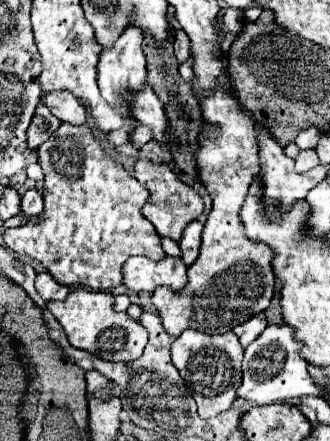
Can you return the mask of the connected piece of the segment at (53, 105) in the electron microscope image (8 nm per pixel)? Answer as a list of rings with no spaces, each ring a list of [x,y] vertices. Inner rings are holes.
[[[49,92],[45,98],[45,106],[61,122],[79,126],[79,124],[85,124],[87,120],[87,110],[71,92]]]

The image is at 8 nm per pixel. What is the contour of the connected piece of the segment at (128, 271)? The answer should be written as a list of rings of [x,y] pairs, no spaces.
[[[131,256],[123,266],[123,282],[133,292],[155,292],[159,286],[179,292],[187,284],[187,266],[181,258],[173,256],[165,256],[159,262]]]

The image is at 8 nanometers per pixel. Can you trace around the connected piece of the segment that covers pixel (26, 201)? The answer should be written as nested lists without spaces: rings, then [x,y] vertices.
[[[27,190],[21,198],[21,212],[25,216],[37,216],[43,212],[43,200],[39,190]]]

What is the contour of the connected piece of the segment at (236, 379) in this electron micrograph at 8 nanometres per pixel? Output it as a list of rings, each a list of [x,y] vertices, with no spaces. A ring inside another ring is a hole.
[[[185,330],[179,338],[175,338],[171,346],[171,358],[185,386],[191,390],[191,396],[197,402],[197,412],[201,418],[207,420],[231,408],[233,400],[237,398],[243,360],[243,346],[239,344],[233,332],[209,336],[197,330]]]

